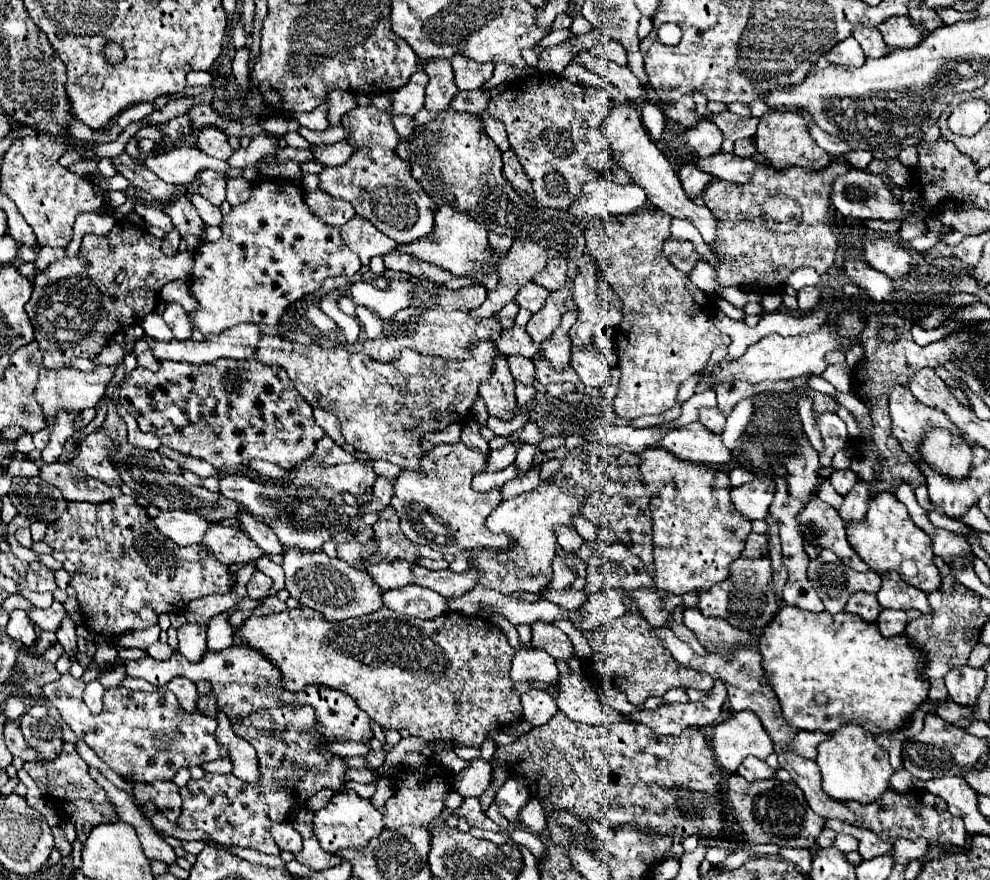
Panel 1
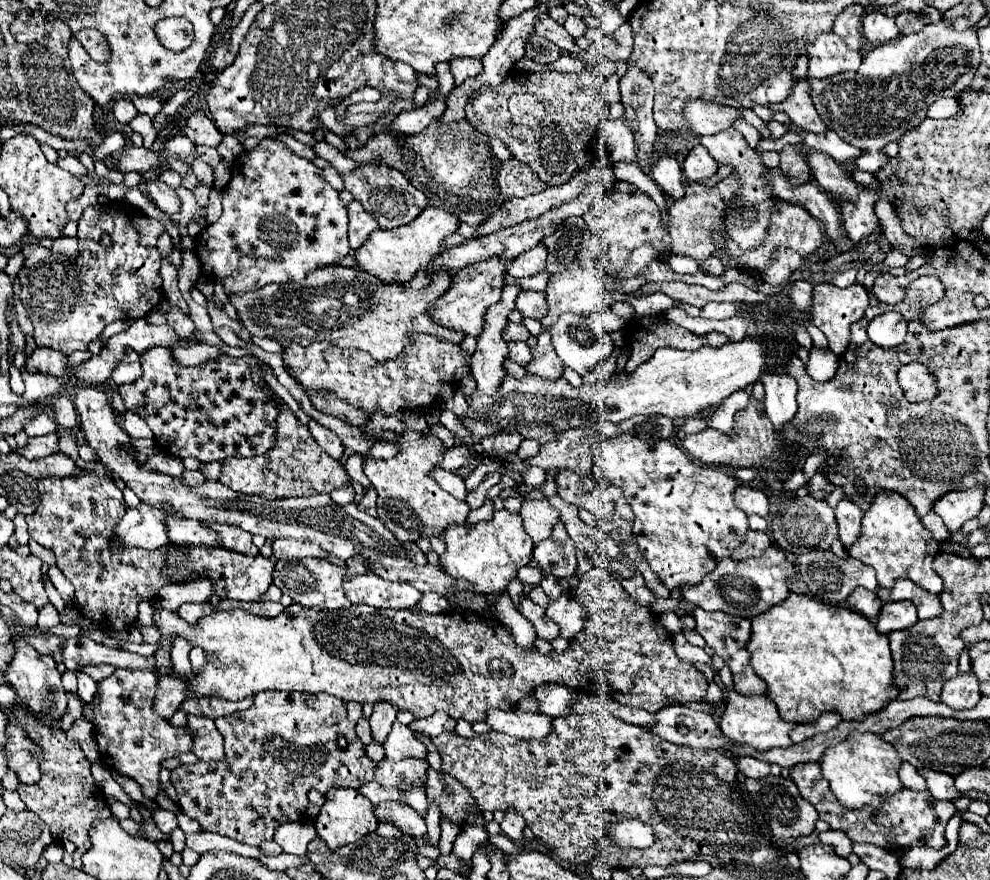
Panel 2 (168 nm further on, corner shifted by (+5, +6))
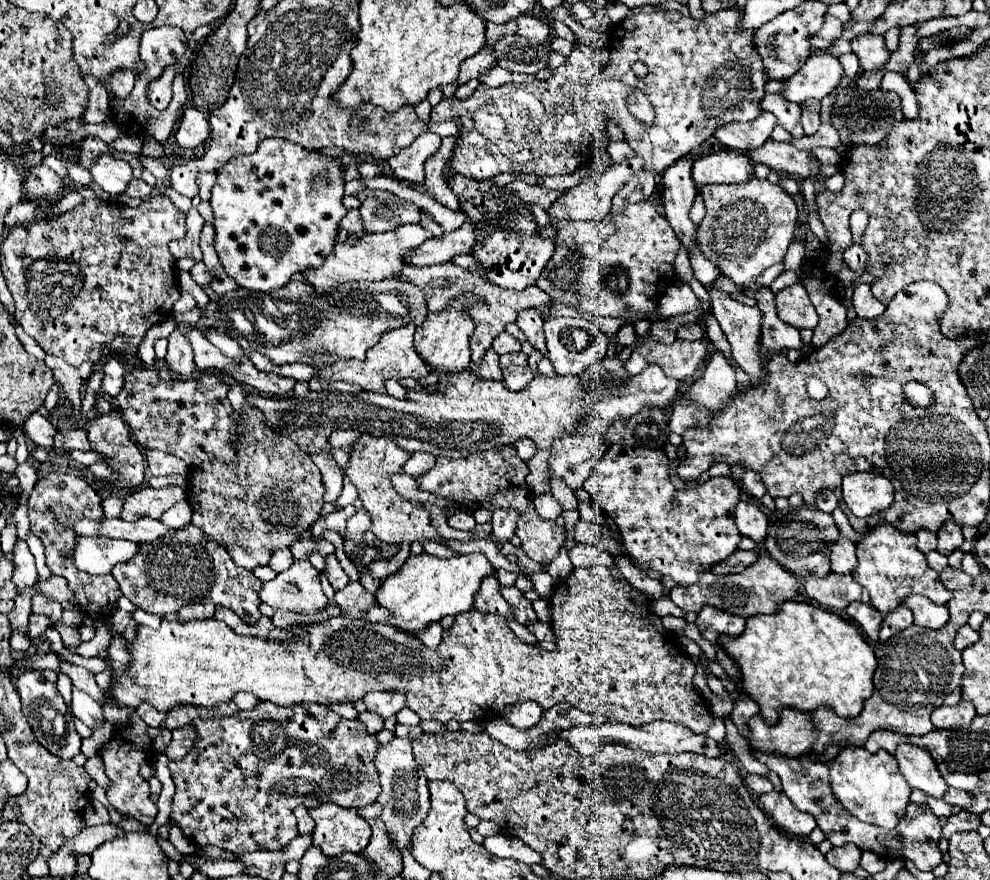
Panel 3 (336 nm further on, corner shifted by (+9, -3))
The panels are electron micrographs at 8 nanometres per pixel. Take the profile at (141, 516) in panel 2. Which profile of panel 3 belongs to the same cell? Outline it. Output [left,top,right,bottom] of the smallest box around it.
[73,537,139,575]

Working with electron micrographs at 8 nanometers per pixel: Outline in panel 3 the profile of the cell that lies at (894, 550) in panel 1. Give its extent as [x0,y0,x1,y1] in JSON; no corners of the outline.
[853,523,953,613]

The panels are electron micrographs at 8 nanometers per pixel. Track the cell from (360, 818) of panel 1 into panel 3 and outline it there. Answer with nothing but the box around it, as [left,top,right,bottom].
[309,803,371,857]

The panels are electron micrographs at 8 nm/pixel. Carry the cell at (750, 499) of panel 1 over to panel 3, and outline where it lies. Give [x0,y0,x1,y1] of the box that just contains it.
[735,501,769,545]

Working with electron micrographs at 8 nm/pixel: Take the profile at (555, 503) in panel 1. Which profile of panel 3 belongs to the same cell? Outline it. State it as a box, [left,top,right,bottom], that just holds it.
[377,553,493,635]

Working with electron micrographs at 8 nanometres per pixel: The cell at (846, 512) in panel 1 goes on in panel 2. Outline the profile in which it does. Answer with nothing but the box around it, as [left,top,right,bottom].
[835,496,863,546]

